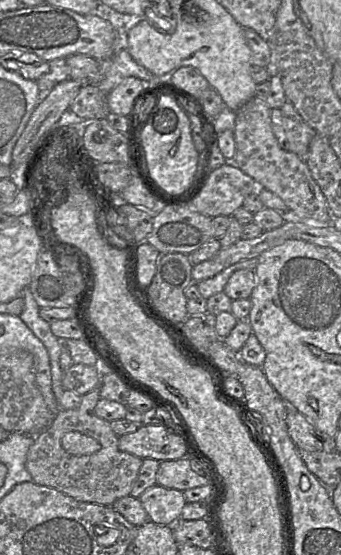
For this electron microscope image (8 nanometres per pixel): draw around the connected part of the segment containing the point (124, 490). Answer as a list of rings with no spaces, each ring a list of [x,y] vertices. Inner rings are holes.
[[[98,384],[82,396],[77,409],[61,409],[52,424],[35,436],[27,453],[26,468],[36,484],[52,487],[78,501],[112,506],[116,500],[130,495],[143,459],[119,449],[119,437],[113,432],[110,422],[95,414],[100,398]],[[69,431],[77,431],[97,440],[100,450],[81,456],[68,453],[62,447],[61,439]]]

